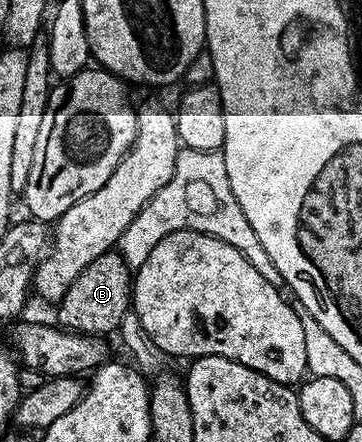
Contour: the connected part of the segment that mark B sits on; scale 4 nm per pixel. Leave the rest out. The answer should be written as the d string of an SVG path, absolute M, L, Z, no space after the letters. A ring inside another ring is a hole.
M113 250L94 258L78 278L66 290L66 294L58 301L60 308L55 319L59 327L70 332L85 332L87 336L107 337L108 332L115 333L119 329L124 316L129 315L132 306L133 269L119 251Z

